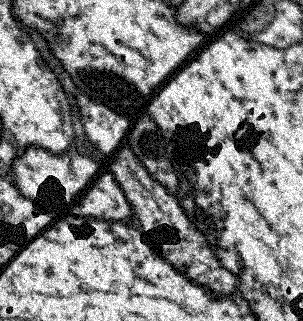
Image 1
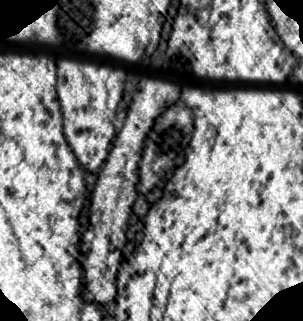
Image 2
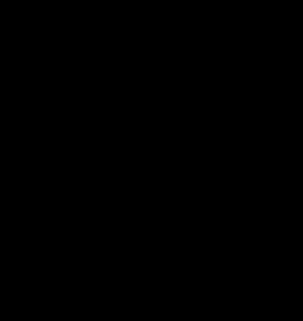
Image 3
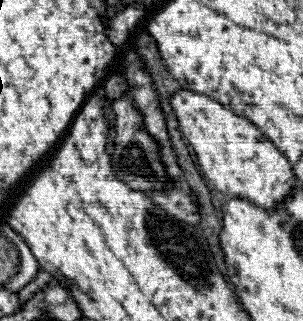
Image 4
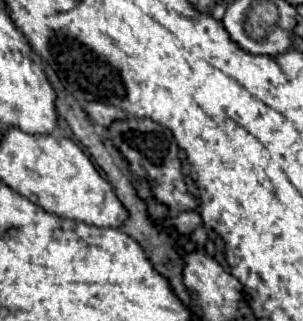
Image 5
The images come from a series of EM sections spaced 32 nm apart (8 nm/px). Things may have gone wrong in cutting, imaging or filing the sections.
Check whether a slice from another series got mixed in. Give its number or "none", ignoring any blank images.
none

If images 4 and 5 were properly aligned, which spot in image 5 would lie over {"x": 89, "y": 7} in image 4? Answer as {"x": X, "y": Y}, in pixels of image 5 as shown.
{"x": 263, "y": 306}

